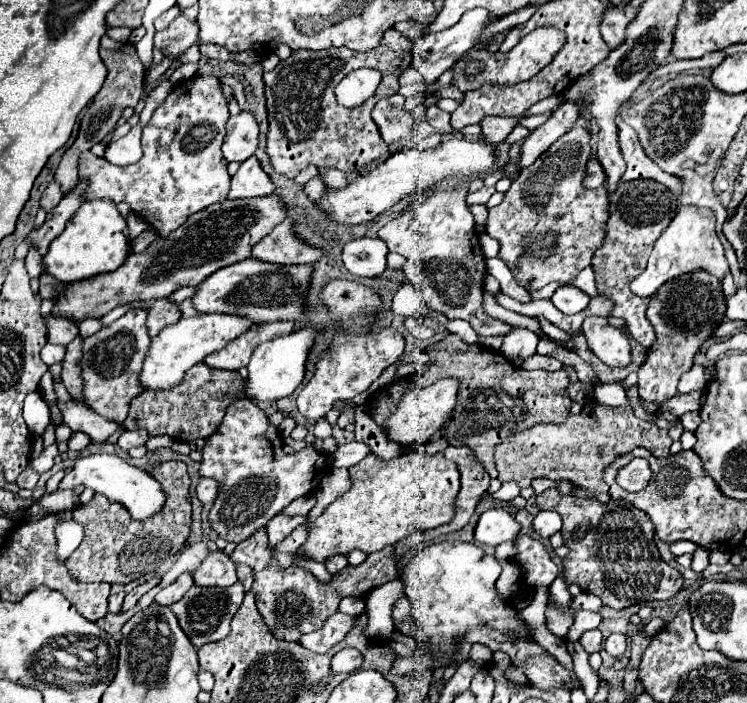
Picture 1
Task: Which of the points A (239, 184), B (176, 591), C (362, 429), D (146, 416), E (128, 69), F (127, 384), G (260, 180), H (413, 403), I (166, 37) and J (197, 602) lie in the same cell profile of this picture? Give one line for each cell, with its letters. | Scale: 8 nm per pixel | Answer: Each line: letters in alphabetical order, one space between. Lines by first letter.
A G
B
C
D
E
F
H
I
J

